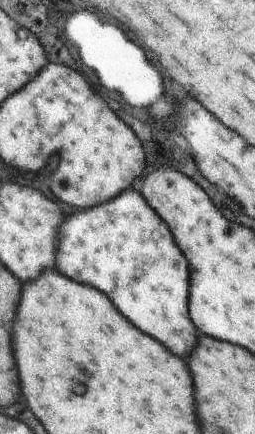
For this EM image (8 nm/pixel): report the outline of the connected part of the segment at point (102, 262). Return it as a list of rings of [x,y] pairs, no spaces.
[[[133,188],[101,205],[64,217],[57,237],[55,269],[65,277],[103,291],[117,309],[143,333],[163,343],[178,357],[185,357],[197,342],[198,330],[188,315],[188,263],[173,241],[167,225],[155,214],[139,191]]]

